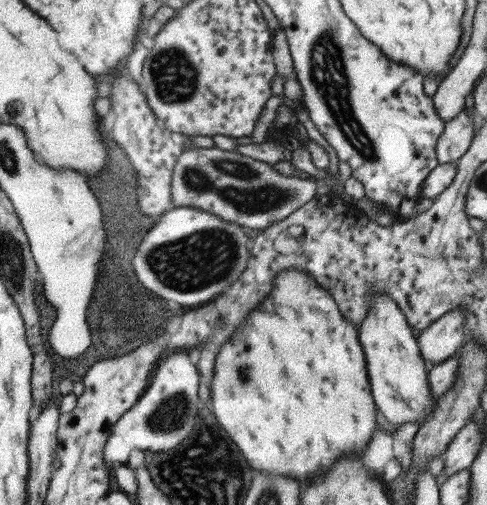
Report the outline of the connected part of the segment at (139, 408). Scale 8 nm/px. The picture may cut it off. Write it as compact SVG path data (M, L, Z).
M172 352L160 359L150 374L145 390L110 429L103 448L103 463L106 467L119 466L126 463L130 450L151 450L164 452L175 448L188 437L198 404L198 383L201 381L197 368L190 364L188 352Z

